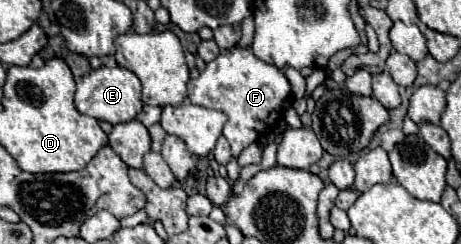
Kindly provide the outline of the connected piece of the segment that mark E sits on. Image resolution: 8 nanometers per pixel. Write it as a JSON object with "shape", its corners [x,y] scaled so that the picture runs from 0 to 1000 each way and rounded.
{"shape":[[[217,270],[213,287],[200,287],[182,320],[174,320],[161,418],[178,467],[191,467],[208,492],[230,492],[239,508],[260,508],[260,500],[291,492],[308,451],[304,385],[308,385],[308,344],[291,295],[260,270],[252,279]]]}

